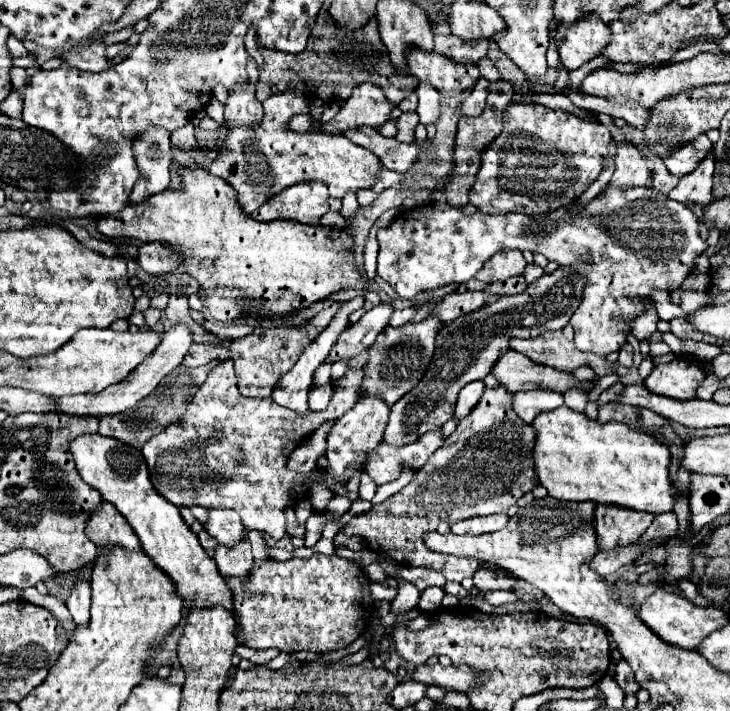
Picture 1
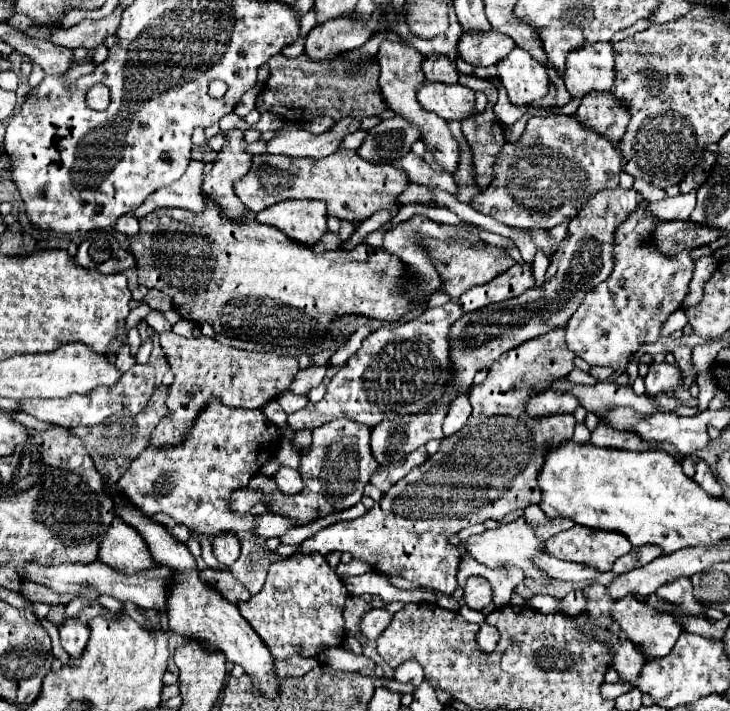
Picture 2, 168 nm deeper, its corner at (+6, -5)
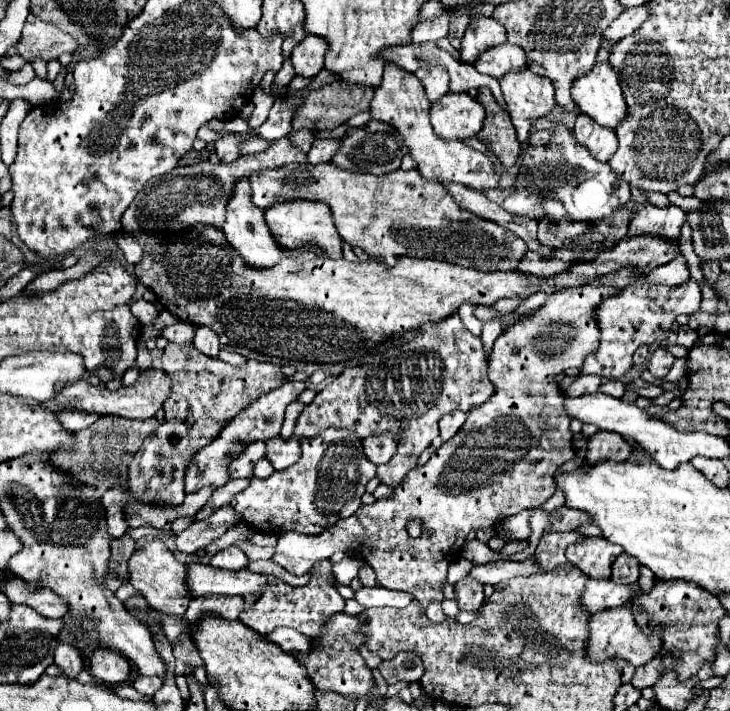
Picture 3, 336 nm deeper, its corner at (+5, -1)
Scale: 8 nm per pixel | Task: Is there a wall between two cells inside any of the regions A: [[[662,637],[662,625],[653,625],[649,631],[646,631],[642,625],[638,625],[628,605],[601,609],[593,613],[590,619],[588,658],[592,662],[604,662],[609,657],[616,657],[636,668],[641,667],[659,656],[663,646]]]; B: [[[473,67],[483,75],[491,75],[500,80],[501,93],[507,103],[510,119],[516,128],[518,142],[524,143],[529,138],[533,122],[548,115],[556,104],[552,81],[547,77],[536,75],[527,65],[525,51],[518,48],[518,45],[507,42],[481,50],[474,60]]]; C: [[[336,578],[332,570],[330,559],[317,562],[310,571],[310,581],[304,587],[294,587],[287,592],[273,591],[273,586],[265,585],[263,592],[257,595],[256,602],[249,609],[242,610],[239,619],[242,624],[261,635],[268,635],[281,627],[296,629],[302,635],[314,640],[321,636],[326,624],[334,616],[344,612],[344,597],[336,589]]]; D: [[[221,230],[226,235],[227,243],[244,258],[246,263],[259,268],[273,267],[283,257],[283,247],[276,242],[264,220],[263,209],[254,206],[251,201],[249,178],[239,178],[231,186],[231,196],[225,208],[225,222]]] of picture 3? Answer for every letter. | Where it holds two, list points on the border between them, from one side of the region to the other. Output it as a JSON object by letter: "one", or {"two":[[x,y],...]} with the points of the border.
{"A":"one","B":{"two":[[526,65],[506,72],[499,79]]},"C":"one","D":"one"}

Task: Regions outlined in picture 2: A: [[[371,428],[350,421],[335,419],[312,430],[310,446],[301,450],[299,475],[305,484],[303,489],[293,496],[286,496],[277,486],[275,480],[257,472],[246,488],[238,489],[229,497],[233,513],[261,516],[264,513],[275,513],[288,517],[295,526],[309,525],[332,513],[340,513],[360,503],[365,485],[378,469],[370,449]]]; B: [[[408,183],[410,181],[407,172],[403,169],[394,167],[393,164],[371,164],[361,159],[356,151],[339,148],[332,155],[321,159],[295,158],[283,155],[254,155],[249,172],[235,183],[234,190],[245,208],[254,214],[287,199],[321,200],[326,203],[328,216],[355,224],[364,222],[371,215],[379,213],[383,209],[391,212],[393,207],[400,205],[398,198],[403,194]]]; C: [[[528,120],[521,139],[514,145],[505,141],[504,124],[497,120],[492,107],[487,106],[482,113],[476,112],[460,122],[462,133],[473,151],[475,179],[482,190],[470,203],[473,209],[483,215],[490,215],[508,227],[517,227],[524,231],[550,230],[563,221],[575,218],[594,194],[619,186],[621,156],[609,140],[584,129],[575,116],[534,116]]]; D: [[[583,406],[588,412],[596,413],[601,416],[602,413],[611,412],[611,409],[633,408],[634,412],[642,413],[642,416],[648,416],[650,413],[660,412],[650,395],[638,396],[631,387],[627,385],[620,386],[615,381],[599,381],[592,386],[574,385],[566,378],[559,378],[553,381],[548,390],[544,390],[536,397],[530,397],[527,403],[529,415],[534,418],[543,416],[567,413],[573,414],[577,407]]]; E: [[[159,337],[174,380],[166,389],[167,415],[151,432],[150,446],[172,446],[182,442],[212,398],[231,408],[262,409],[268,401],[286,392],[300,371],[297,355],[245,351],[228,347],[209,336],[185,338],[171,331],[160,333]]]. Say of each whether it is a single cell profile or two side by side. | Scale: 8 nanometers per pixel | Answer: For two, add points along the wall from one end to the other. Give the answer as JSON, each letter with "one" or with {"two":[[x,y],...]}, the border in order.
{"A":{"two":[[245,488],[259,489],[263,493],[260,500],[272,512]]},"B":"one","C":{"two":[[508,142],[500,149],[493,161],[493,178],[482,190]]},"D":{"two":[[548,389],[568,390],[577,398],[581,405]]},"E":"one"}

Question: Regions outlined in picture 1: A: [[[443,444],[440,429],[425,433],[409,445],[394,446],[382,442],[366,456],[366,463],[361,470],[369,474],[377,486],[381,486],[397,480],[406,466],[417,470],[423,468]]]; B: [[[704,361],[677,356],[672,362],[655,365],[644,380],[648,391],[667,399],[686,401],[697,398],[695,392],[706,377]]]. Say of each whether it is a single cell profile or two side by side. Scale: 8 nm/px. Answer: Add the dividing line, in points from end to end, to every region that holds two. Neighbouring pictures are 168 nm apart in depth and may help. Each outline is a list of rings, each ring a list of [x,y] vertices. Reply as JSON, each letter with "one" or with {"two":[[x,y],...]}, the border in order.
{"A":"one","B":"one"}

